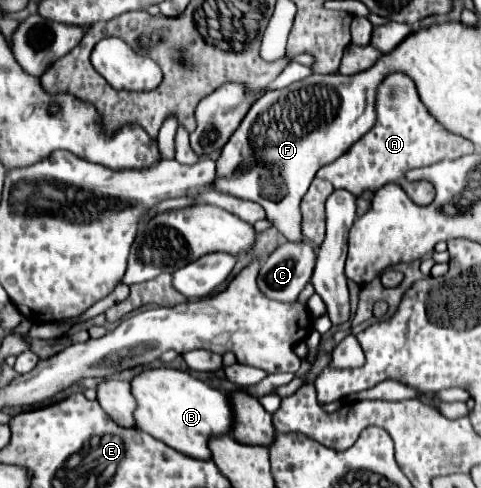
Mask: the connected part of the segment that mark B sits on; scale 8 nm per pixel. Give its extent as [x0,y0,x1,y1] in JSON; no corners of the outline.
[130,368,232,460]

